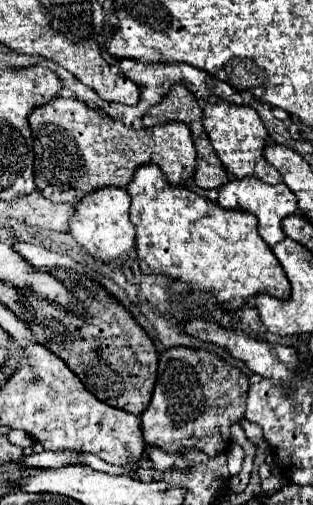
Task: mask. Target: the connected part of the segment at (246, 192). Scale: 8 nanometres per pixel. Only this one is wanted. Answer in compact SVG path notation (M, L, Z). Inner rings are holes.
M255 176L229 180L225 186L219 188L217 202L223 208L237 208L237 210L253 212L257 216L257 220L259 220L259 234L269 246L273 246L273 244L277 244L277 242L281 242L285 238L285 232L281 228L281 220L285 216L291 216L291 214L297 212L297 198L283 182L279 182L275 186L269 186L269 184L263 184L261 180L257 180Z

